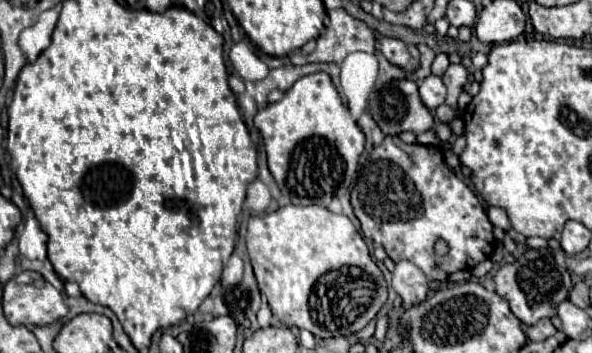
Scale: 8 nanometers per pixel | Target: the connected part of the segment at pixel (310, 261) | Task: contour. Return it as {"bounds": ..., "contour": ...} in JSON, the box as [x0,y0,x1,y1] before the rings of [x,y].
{"bounds":[247,185,387,337],"contour":[[[352,185],[347,189],[347,193],[343,195],[337,195],[329,201],[329,205],[287,205],[287,207],[281,207],[273,213],[265,213],[265,215],[255,215],[249,219],[249,227],[247,227],[247,253],[249,253],[249,259],[253,266],[253,272],[258,283],[259,289],[263,289],[263,295],[267,297],[267,303],[273,311],[273,315],[287,327],[299,327],[299,329],[307,329],[311,331],[313,335],[317,337],[347,337],[347,335],[353,335],[357,331],[361,331],[377,313],[379,309],[383,307],[385,299],[387,299],[387,283],[383,279],[383,273],[381,269],[373,263],[367,244],[365,243],[359,221],[353,213],[353,208],[350,203],[350,192]]]}

